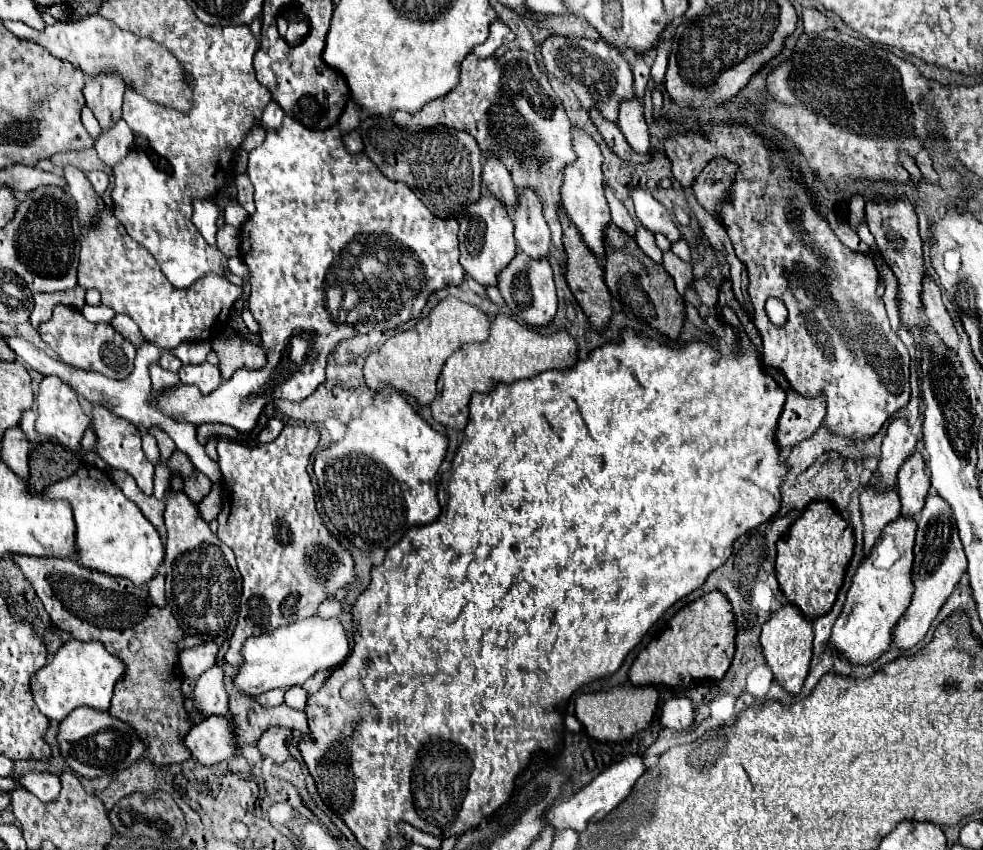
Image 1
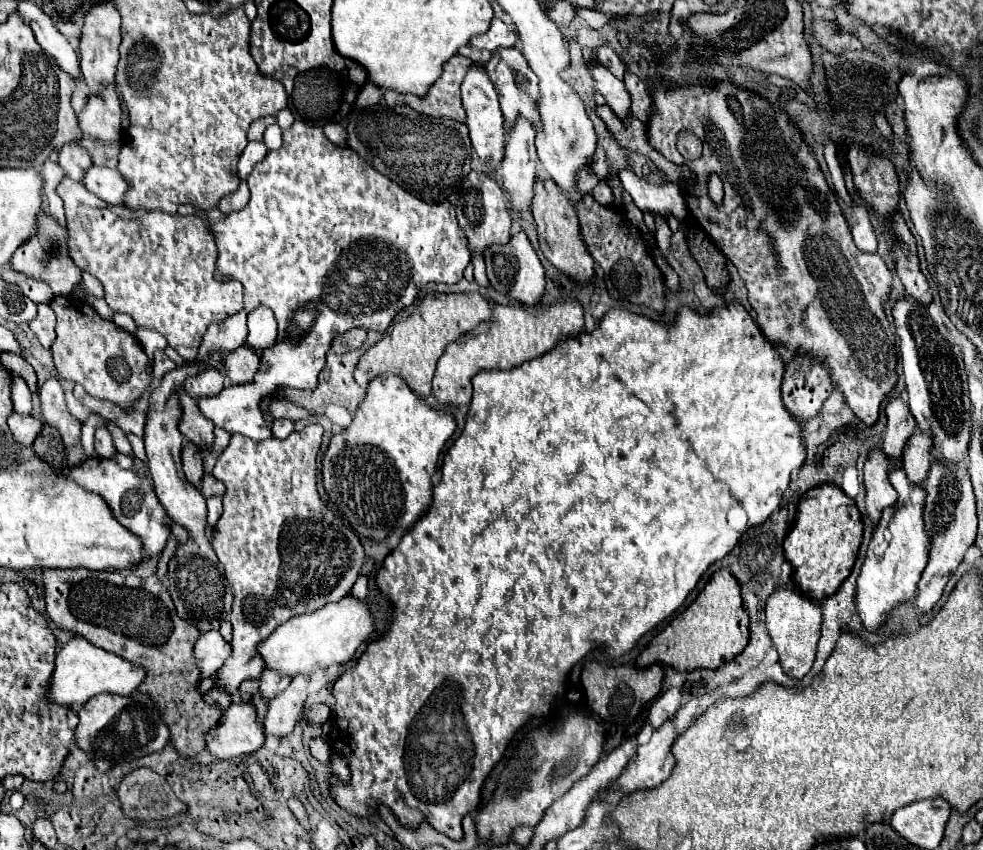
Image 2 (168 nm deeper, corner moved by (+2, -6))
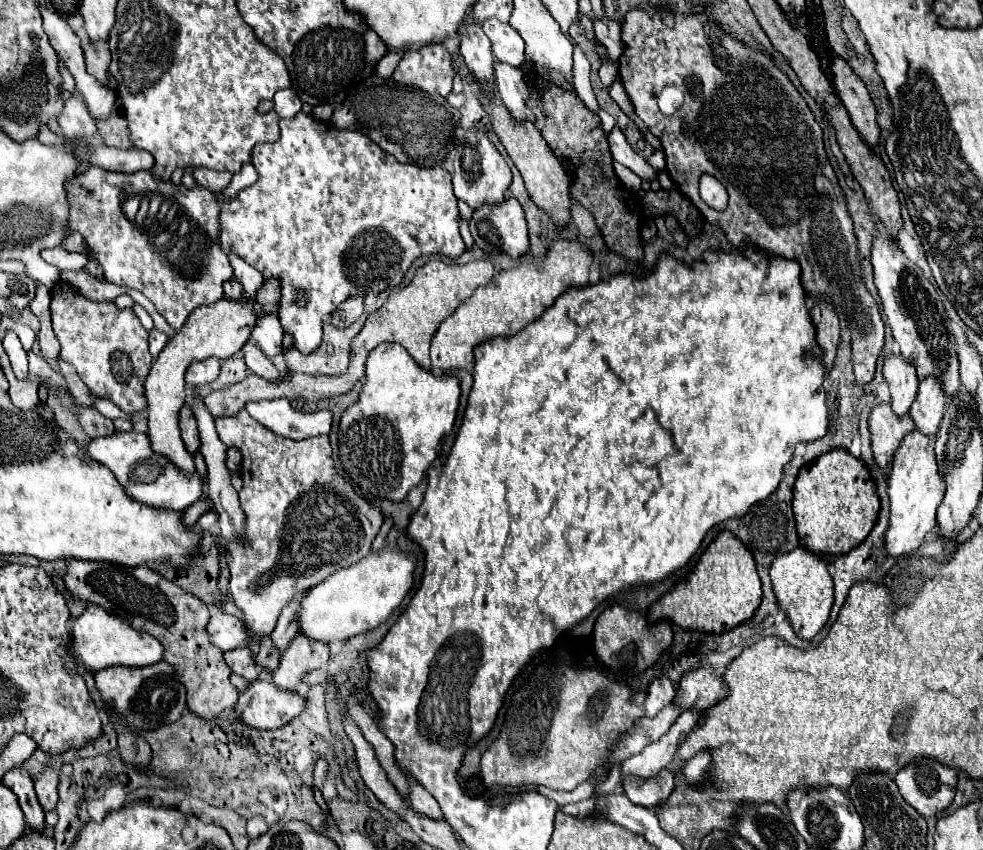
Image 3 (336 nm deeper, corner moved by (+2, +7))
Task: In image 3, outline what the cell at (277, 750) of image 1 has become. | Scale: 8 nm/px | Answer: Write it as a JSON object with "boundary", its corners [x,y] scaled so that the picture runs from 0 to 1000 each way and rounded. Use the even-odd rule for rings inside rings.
{"boundary":[[[301,748],[289,772],[285,774],[283,788],[277,793],[279,807],[295,814],[307,814],[311,809],[309,795],[315,788],[332,786],[334,781],[334,760],[317,758],[309,748]]]}

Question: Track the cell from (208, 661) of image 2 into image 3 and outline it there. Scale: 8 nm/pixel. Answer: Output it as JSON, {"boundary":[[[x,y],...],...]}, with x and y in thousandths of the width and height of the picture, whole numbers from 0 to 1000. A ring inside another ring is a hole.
{"boundary":[[[220,720],[212,729],[210,741],[214,748],[214,758],[226,767],[234,767],[238,762],[248,760],[248,739],[244,734],[244,727],[240,727],[240,725]]]}

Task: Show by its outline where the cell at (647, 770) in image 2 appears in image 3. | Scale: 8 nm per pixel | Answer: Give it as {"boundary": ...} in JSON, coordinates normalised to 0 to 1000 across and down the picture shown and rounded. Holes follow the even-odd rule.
{"boundary":[[[710,786],[696,793],[688,809],[688,833],[692,838],[704,835],[712,840],[712,835],[720,835],[726,824],[739,819],[739,807],[732,795],[728,795],[722,786]]]}

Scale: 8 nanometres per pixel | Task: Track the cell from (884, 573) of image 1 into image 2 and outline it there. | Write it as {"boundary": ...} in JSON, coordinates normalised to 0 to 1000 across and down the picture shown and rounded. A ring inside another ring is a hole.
{"boundary":[[[918,552],[905,556],[905,568],[914,580],[914,589],[909,599],[899,599],[897,611],[891,618],[889,632],[883,641],[877,674],[873,679],[871,714],[879,738],[885,742],[893,740],[897,731],[901,731],[909,712],[930,702],[932,686],[938,679],[938,672],[944,660],[944,646],[948,639],[944,625],[940,622],[940,587],[942,587],[940,573],[928,571]]]}

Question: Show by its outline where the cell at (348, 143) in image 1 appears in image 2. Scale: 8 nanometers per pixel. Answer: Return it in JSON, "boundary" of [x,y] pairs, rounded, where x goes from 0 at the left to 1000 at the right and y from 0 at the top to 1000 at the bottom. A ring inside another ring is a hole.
{"boundary":[[[334,145],[334,147],[330,147],[330,159],[332,159],[340,171],[352,171],[350,149],[344,147],[344,145]]]}

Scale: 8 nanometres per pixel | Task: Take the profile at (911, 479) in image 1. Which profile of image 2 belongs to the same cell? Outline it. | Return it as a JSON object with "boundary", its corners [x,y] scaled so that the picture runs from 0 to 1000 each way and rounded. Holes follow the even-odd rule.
{"boundary":[[[932,502],[932,509],[928,509],[928,514],[924,516],[918,538],[918,552],[924,556],[924,564],[928,568],[940,568],[948,545],[948,516],[944,514],[944,509],[936,509],[936,505]]]}

